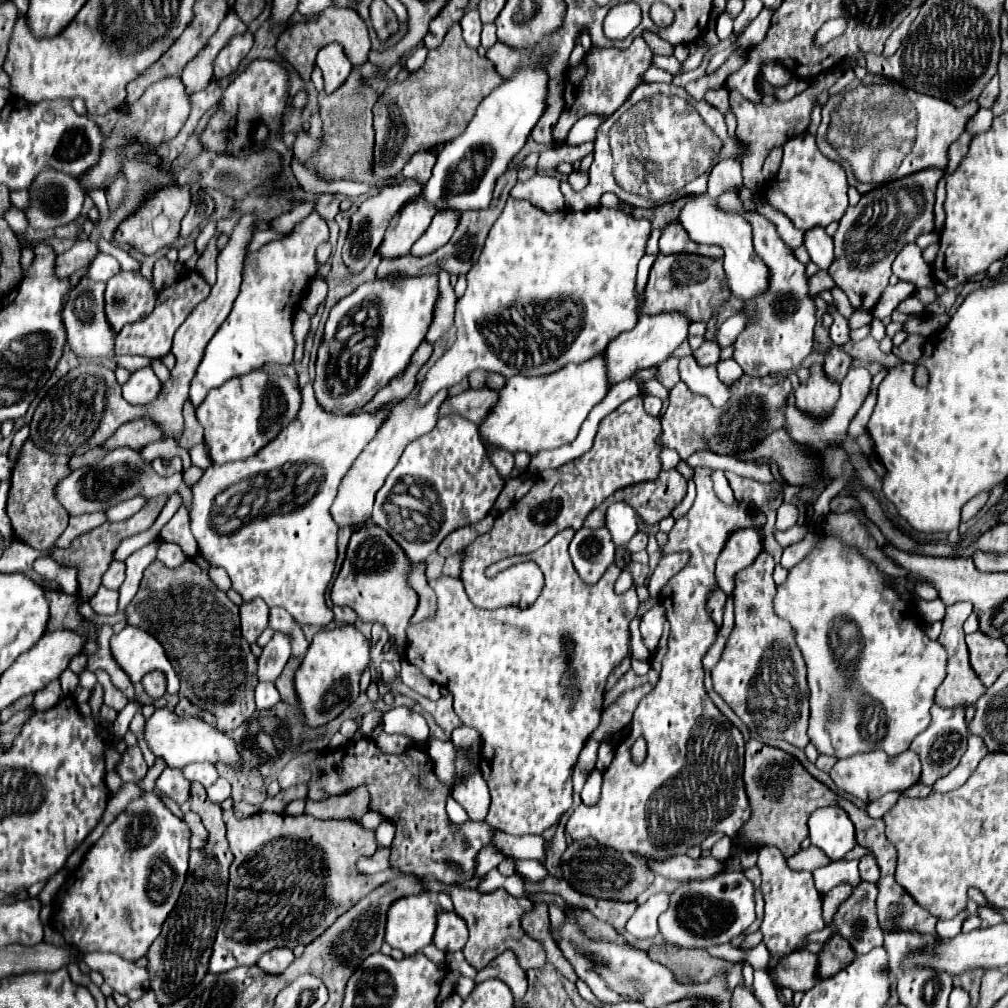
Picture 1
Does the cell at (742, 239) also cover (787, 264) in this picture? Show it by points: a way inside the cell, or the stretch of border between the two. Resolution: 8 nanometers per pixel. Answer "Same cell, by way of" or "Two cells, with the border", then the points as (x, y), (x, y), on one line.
Two cells, with the border (715, 198), (715, 205), (722, 212), (741, 215), (750, 223), (753, 245), (771, 272), (769, 292), (761, 295), (760, 298), (744, 302)

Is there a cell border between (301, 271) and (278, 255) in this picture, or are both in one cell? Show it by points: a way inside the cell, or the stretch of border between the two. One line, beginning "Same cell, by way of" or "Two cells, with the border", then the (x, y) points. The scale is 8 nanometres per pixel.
Same cell, by way of (289, 264)

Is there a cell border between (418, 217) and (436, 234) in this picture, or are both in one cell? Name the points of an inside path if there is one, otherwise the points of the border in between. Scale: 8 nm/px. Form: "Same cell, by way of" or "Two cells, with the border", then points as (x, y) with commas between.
Two cells, with the border (410, 254), (413, 243), (427, 231), (433, 217), (438, 212)

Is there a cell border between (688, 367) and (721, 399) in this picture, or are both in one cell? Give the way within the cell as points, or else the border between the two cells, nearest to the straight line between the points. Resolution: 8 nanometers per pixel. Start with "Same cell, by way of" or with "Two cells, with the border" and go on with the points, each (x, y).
Same cell, by way of (704, 382)

